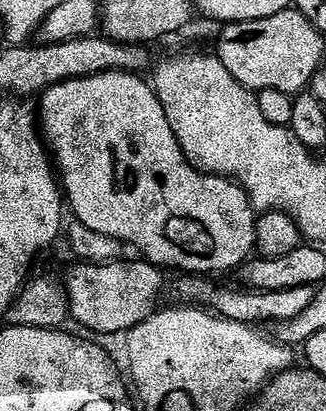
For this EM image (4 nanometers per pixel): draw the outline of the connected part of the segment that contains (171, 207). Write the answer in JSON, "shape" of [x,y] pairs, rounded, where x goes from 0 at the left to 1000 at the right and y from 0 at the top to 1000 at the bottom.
{"shape":[[[340,173],[261,185],[245,192],[199,195],[193,202],[163,204],[129,224],[132,253],[113,260],[113,290],[126,302],[126,328],[163,380],[166,404],[187,428],[187,462],[199,477],[202,501],[230,526],[227,540],[273,547],[285,567],[322,567],[322,577],[347,577],[365,594],[405,591],[429,611],[448,637],[472,640],[479,650],[521,655],[540,650],[549,664],[660,664],[647,659],[709,659],[745,647],[773,628],[785,608],[782,535],[788,516],[758,477],[758,465],[733,453],[718,436],[687,436],[678,426],[641,426],[629,416],[607,416],[589,397],[577,397],[531,314],[518,304],[518,285],[506,285],[506,265],[494,246],[475,234],[475,214],[423,180],[396,173]]]}

